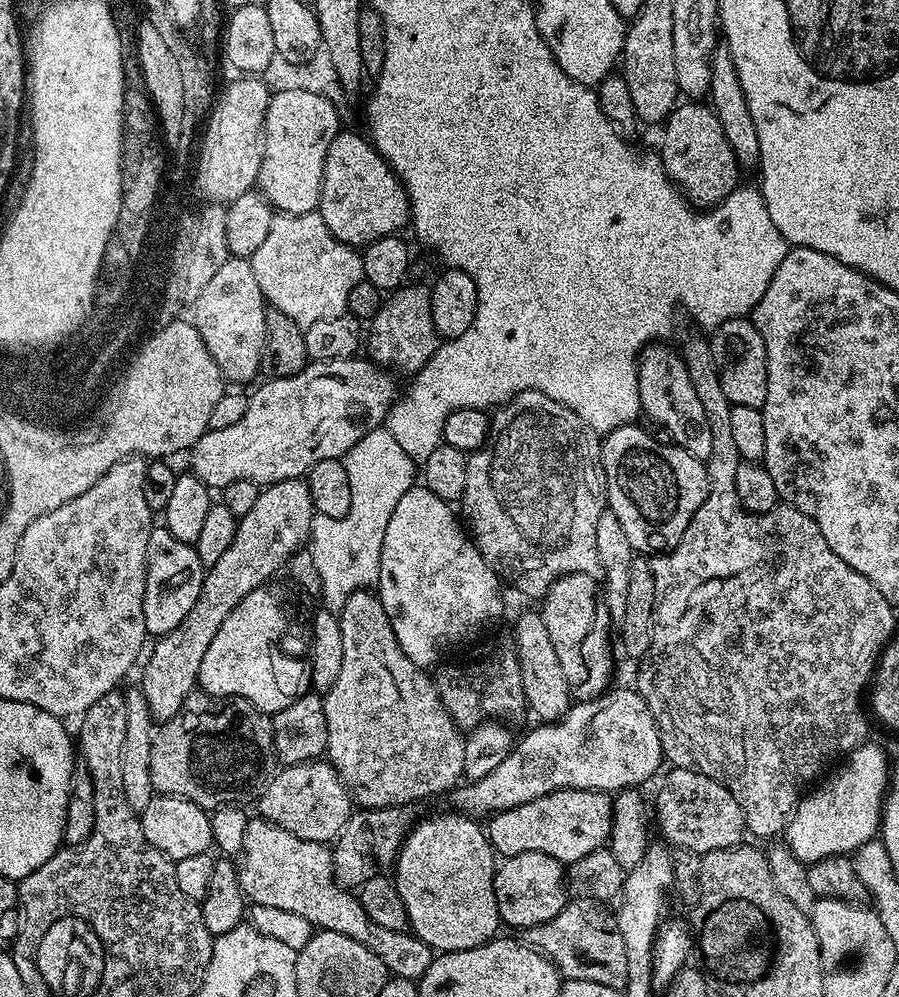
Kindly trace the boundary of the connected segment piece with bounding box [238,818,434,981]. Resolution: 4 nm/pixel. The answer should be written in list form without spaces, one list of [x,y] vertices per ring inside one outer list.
[[[263,818],[249,819],[244,851],[238,860],[238,875],[245,897],[252,904],[274,906],[274,910],[290,910],[302,914],[306,922],[326,932],[337,932],[362,942],[366,950],[374,950],[384,960],[392,976],[419,981],[434,959],[434,949],[411,931],[386,930],[378,926],[362,910],[359,895],[336,883],[332,873],[332,854],[328,844],[310,842],[274,826]]]

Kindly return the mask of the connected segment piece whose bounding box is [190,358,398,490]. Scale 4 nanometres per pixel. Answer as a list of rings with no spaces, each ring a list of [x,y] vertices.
[[[353,358],[350,360],[318,360],[309,362],[304,365],[304,369],[298,374],[294,374],[290,378],[278,378],[277,380],[268,378],[263,382],[264,385],[248,396],[248,405],[246,406],[246,414],[242,414],[239,422],[234,422],[234,426],[226,426],[226,430],[214,430],[209,428],[202,434],[202,438],[198,438],[198,442],[190,449],[190,457],[192,456],[191,475],[197,476],[209,490],[222,490],[226,486],[230,486],[230,482],[242,482],[249,480],[261,486],[277,484],[283,480],[295,480],[307,474],[315,463],[325,461],[327,459],[343,458],[356,443],[363,438],[368,432],[373,432],[375,428],[381,427],[388,419],[388,411],[392,409],[392,405],[398,399],[398,391],[396,392],[396,384],[393,373],[383,369],[378,364],[373,364],[367,358]]]

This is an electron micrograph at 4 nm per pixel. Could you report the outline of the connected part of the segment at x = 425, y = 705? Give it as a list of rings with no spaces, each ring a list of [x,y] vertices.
[[[368,590],[351,592],[346,598],[346,602],[338,610],[340,626],[342,630],[343,657],[342,670],[333,688],[322,696],[324,702],[324,713],[326,714],[326,759],[342,778],[342,782],[347,786],[348,793],[352,795],[353,801],[360,808],[399,808],[401,806],[412,806],[415,800],[424,800],[427,796],[447,794],[461,783],[464,776],[464,759],[466,750],[464,749],[465,733],[456,727],[450,718],[446,706],[442,706],[440,695],[436,693],[436,685],[433,677],[425,669],[419,668],[402,650],[396,641],[396,635],[392,629],[392,619],[386,614],[382,606],[379,595]]]

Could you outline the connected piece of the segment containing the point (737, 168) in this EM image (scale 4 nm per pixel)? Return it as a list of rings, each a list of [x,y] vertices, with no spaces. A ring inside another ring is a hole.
[[[680,102],[663,121],[664,137],[660,140],[658,155],[664,163],[666,174],[684,194],[689,205],[707,210],[713,204],[724,200],[741,183],[742,169],[726,142],[722,122],[716,113],[704,102]],[[688,103],[688,104],[684,104]]]

